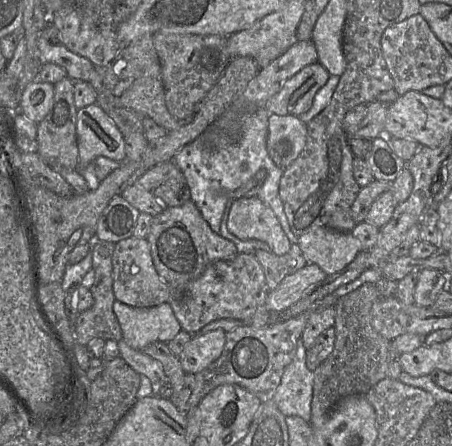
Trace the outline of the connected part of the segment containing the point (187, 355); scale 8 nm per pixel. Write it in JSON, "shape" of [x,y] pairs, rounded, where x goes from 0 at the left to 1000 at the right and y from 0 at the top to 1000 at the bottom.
{"shape":[[[493,740],[425,751],[396,798],[407,834],[436,839],[478,809],[493,789],[498,753]]]}

